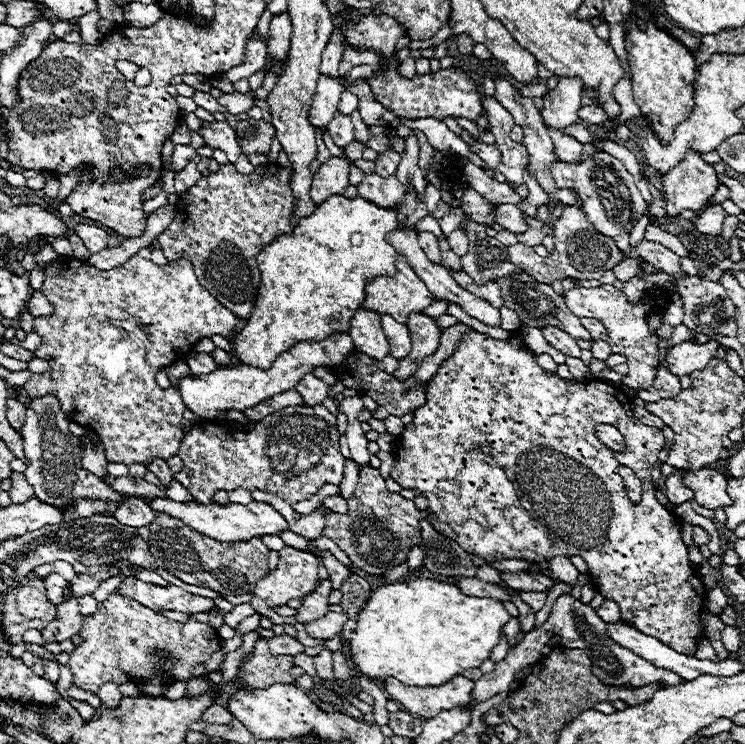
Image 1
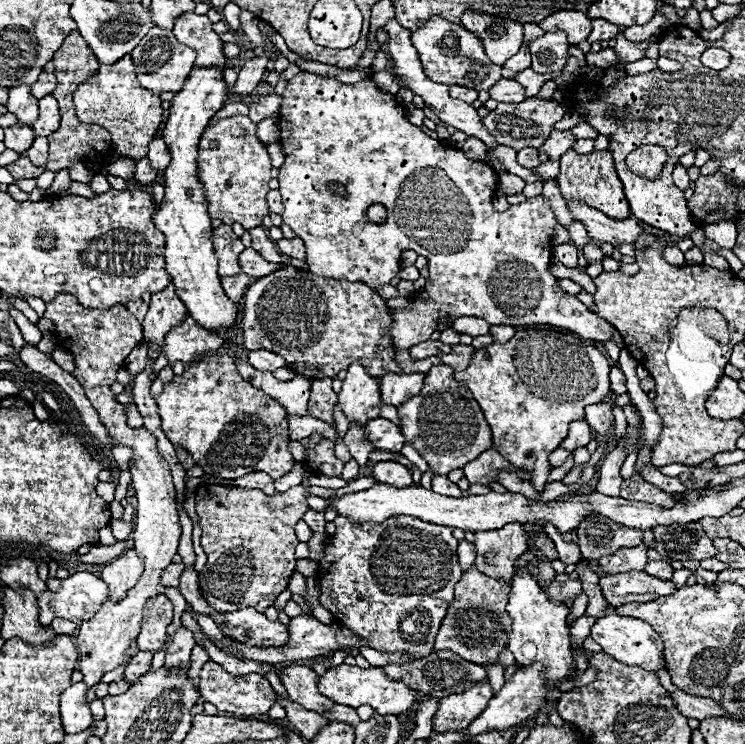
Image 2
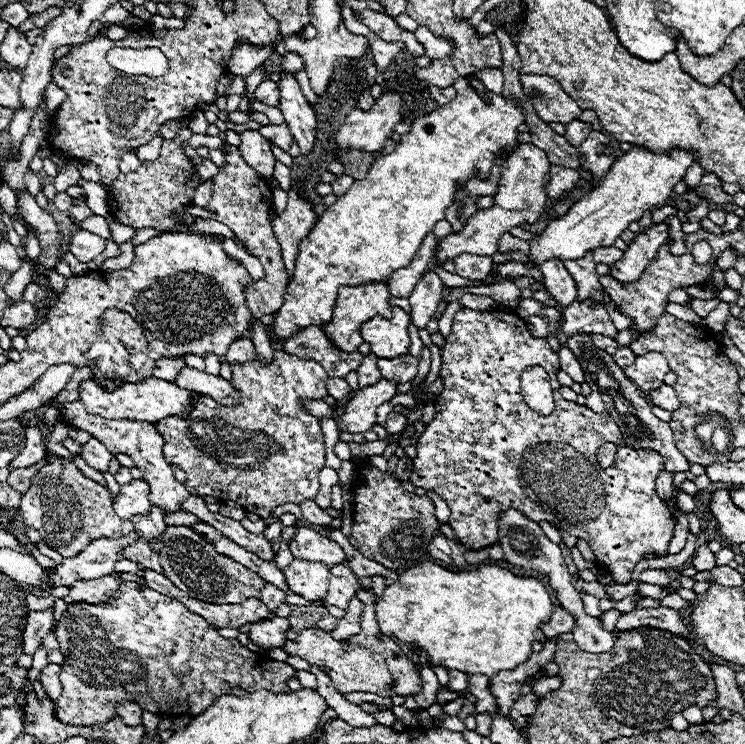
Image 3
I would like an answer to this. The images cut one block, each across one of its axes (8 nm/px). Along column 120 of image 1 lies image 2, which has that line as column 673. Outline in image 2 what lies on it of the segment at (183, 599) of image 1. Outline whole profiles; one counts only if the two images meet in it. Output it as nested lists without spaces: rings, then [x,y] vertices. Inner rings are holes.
[[[638,570],[622,572],[616,576],[604,576],[600,578],[600,586],[606,602],[614,608],[630,602],[650,602],[660,596],[670,596],[676,590],[670,580],[658,580]]]

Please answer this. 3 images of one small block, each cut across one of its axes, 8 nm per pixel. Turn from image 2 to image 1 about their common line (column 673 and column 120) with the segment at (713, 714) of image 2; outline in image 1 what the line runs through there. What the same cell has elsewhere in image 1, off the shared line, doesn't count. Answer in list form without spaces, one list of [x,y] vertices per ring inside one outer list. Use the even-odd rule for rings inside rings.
[[[114,682],[102,684],[96,694],[98,694],[98,698],[100,698],[104,704],[108,704],[108,706],[118,706],[118,702],[120,702],[120,698],[122,698],[122,694],[120,694],[120,690],[118,690],[118,684],[114,684]]]

